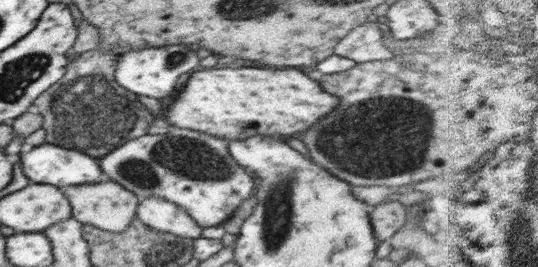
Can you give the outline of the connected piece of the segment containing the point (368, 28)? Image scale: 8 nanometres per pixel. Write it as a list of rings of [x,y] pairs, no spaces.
[[[380,21],[363,22],[351,30],[347,37],[336,42],[333,53],[352,59],[356,63],[368,61],[389,61],[397,55],[383,40]]]

